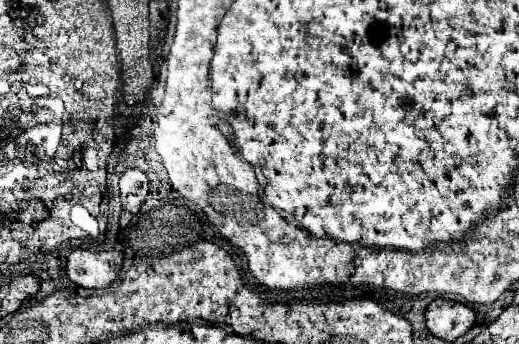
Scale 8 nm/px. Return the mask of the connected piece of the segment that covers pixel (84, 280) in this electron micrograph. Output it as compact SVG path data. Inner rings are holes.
M75 250L67 258L67 276L83 288L105 288L117 278L121 262L111 252Z

